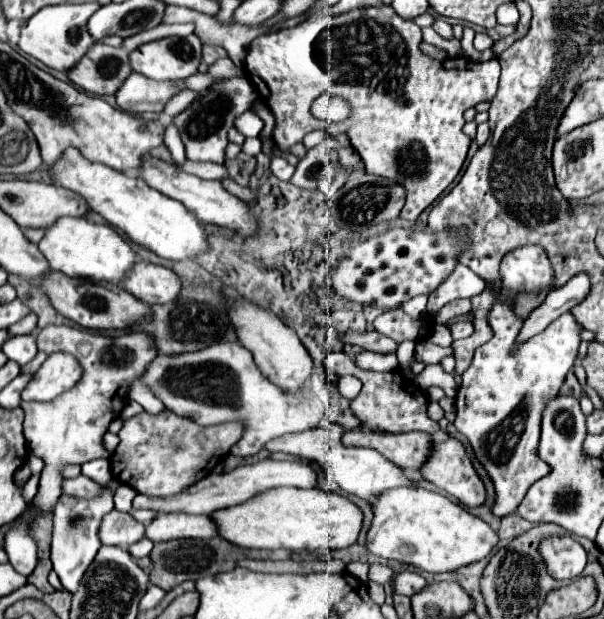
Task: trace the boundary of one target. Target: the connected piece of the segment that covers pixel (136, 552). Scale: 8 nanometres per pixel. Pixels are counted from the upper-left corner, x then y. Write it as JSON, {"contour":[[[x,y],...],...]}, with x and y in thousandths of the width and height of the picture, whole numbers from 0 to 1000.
{"contour":[[[235,869],[235,872],[228,872],[222,882],[215,882],[215,885],[212,885],[212,892],[215,892],[215,898],[219,898],[219,901],[225,901],[225,905],[228,905],[228,901],[245,898],[245,895],[248,895],[248,889],[252,889],[252,882],[255,882],[255,879],[252,879],[245,869]]]}

